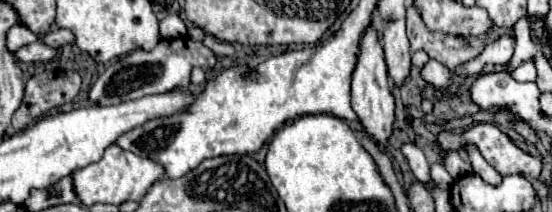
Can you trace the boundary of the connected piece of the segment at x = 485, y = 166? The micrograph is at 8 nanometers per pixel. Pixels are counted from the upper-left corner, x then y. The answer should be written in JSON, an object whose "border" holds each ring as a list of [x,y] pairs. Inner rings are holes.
{"border":[[[468,142],[468,144],[464,144],[462,146],[462,150],[468,154],[468,160],[470,160],[470,166],[472,166],[472,170],[476,172],[476,174],[480,174],[486,182],[500,182],[500,174],[482,158],[482,154],[480,154],[480,150],[478,150],[478,146],[476,144],[472,144],[472,142]]]}

